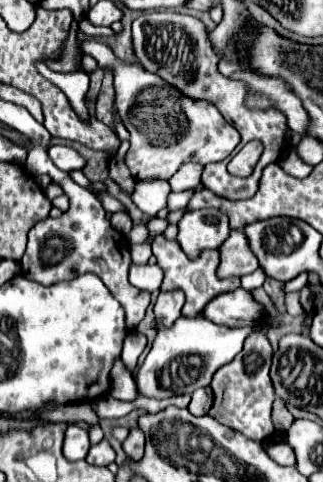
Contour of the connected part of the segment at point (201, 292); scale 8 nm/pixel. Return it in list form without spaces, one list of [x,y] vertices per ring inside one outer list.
[[[163,235],[155,237],[153,241],[153,255],[157,257],[157,265],[163,269],[165,279],[161,289],[171,289],[171,287],[181,287],[181,291],[185,291],[185,305],[183,305],[183,315],[189,317],[199,317],[201,315],[201,307],[205,307],[205,303],[209,303],[209,299],[213,299],[213,295],[219,293],[227,293],[239,287],[239,277],[227,277],[227,279],[219,279],[217,277],[217,267],[219,267],[219,249],[213,251],[205,251],[205,255],[201,255],[201,259],[191,261],[187,259],[187,255],[181,251],[181,247],[177,247],[175,241],[167,241]]]

